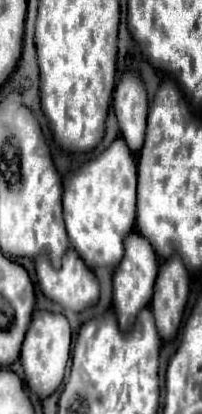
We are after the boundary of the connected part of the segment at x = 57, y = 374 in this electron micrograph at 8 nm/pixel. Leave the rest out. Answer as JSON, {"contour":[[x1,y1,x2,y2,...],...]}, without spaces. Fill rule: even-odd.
{"contour":[[35,310,31,324,27,328,23,348,21,348,21,364,25,368,27,384,39,398,49,396,57,390,65,376,65,366,71,350,71,328,63,314,51,314,47,310]]}

